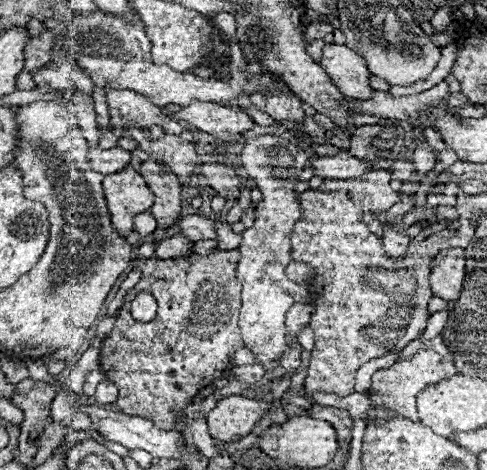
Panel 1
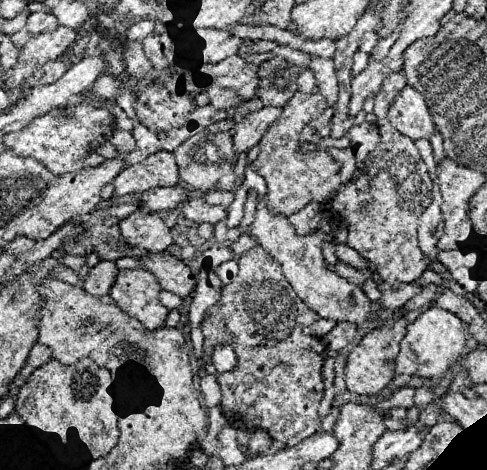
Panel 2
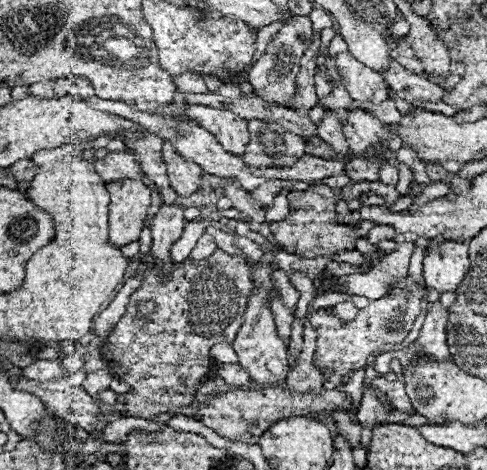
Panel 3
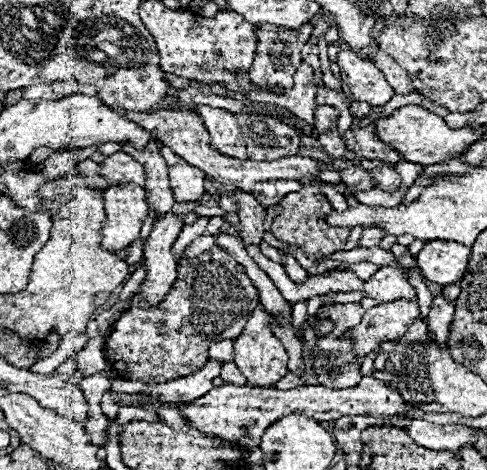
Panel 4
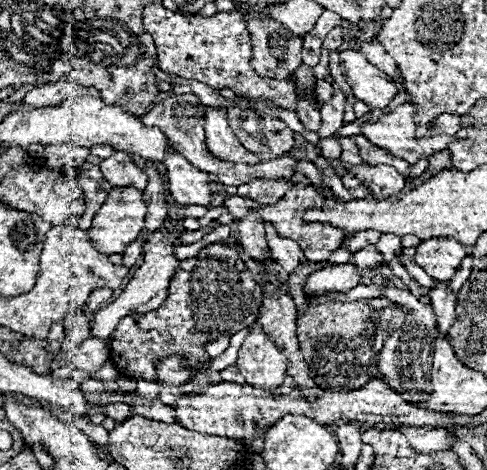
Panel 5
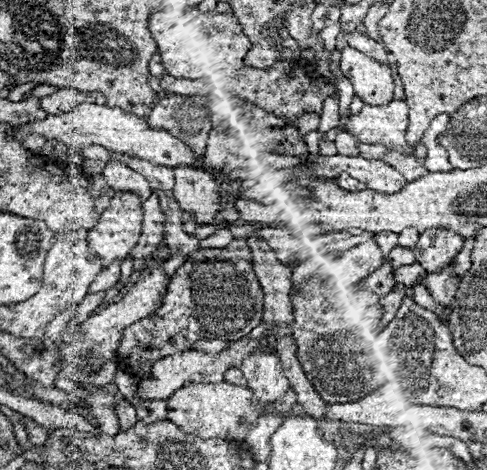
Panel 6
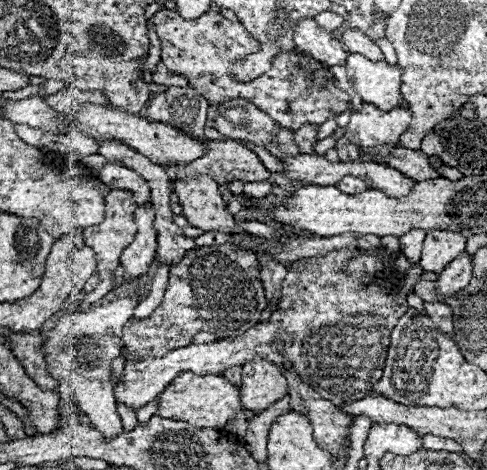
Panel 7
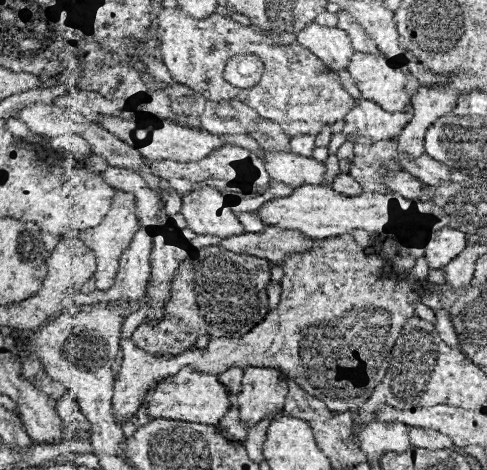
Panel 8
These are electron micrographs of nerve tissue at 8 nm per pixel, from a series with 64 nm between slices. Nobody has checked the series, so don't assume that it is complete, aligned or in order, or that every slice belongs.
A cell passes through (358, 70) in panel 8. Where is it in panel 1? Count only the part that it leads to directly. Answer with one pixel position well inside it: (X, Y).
(348, 72)

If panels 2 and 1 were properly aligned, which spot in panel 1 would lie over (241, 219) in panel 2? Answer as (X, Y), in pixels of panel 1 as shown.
(253, 222)

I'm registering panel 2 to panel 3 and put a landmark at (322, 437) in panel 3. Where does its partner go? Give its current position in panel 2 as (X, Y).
(443, 320)

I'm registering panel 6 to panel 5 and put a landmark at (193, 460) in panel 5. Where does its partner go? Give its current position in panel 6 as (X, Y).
(195, 464)

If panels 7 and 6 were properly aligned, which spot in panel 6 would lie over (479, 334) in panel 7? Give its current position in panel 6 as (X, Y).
(477, 330)

